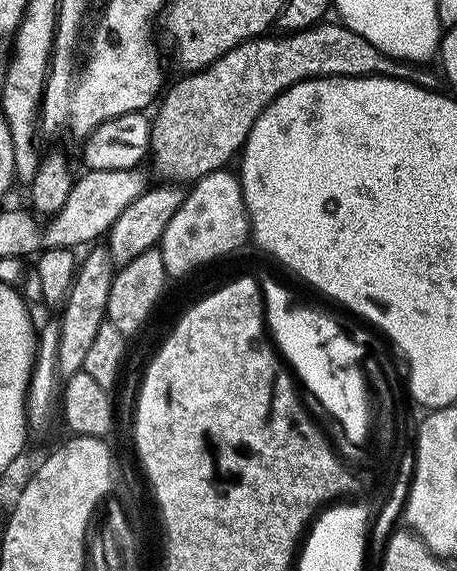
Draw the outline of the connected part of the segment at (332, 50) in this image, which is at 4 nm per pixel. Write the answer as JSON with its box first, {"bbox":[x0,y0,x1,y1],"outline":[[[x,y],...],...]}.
{"bbox":[149,23,436,183],"outline":[[[334,23],[315,24],[308,29],[290,32],[288,35],[269,37],[262,35],[251,41],[239,43],[231,51],[227,51],[219,59],[215,59],[206,69],[198,69],[190,72],[189,77],[177,81],[173,86],[168,86],[167,92],[160,98],[156,106],[157,114],[152,114],[149,126],[149,148],[151,161],[153,157],[153,169],[162,177],[165,183],[196,183],[200,177],[206,177],[216,169],[226,168],[229,160],[236,158],[245,148],[245,140],[253,125],[257,122],[257,116],[274,101],[278,95],[306,78],[320,77],[393,77],[395,80],[412,81],[421,85],[424,89],[436,90],[436,68],[418,67],[407,61],[398,61],[396,57],[388,57],[383,51],[379,51],[363,35],[351,31],[346,25]]]}

